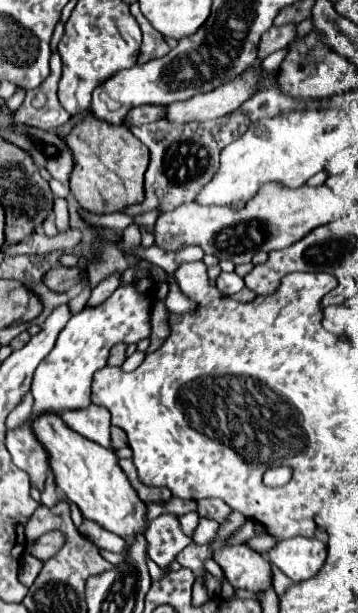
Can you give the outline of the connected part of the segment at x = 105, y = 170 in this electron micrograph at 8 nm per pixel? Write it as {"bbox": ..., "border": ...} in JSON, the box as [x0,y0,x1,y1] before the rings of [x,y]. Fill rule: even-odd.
{"bbox":[64,114,150,214],"border":[[[88,114],[64,140],[72,146],[76,158],[70,190],[82,210],[88,214],[114,214],[144,200],[144,172],[150,152],[128,126],[110,126]]]}

